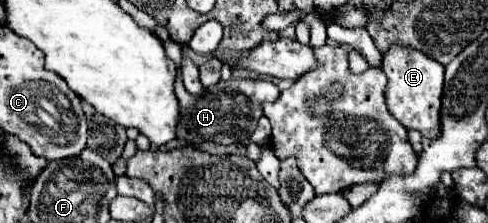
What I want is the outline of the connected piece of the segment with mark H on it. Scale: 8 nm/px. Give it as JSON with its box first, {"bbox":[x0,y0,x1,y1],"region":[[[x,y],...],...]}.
{"bbox":[174,78,280,146],"region":[[[178,78],[174,84],[176,98],[180,102],[180,118],[178,118],[178,130],[176,138],[182,138],[190,144],[202,144],[202,142],[216,142],[216,144],[234,144],[240,142],[244,146],[250,144],[250,136],[258,126],[258,120],[262,116],[262,102],[274,102],[280,96],[280,90],[276,84],[268,80],[228,80],[218,82],[210,88],[206,88],[200,96],[192,96],[182,86],[182,80]]]}

